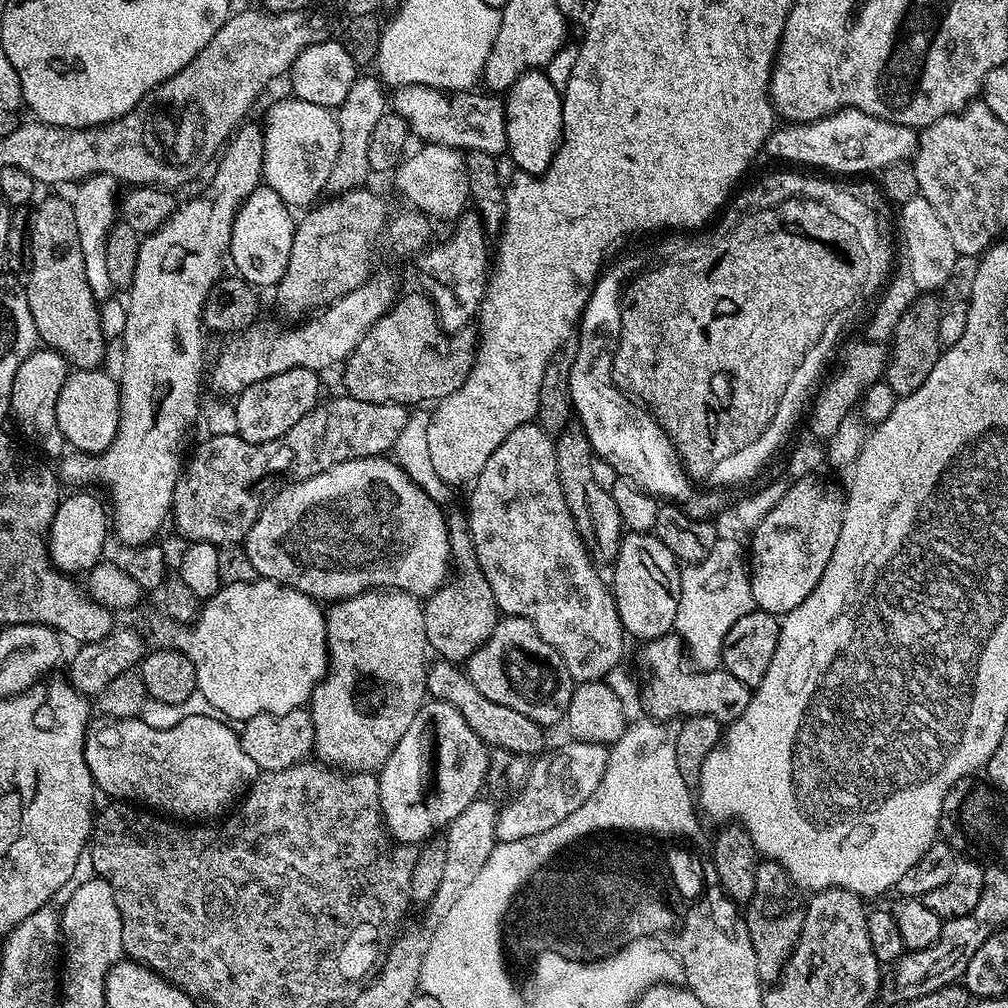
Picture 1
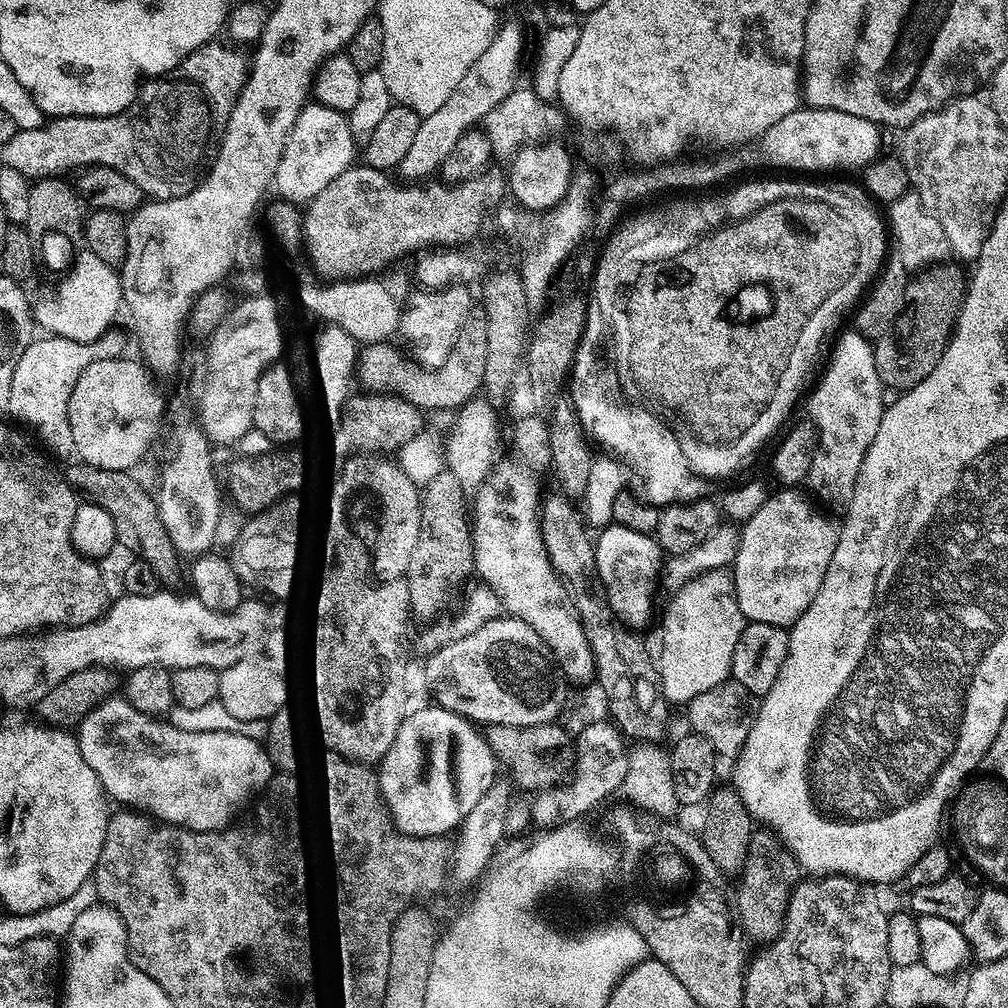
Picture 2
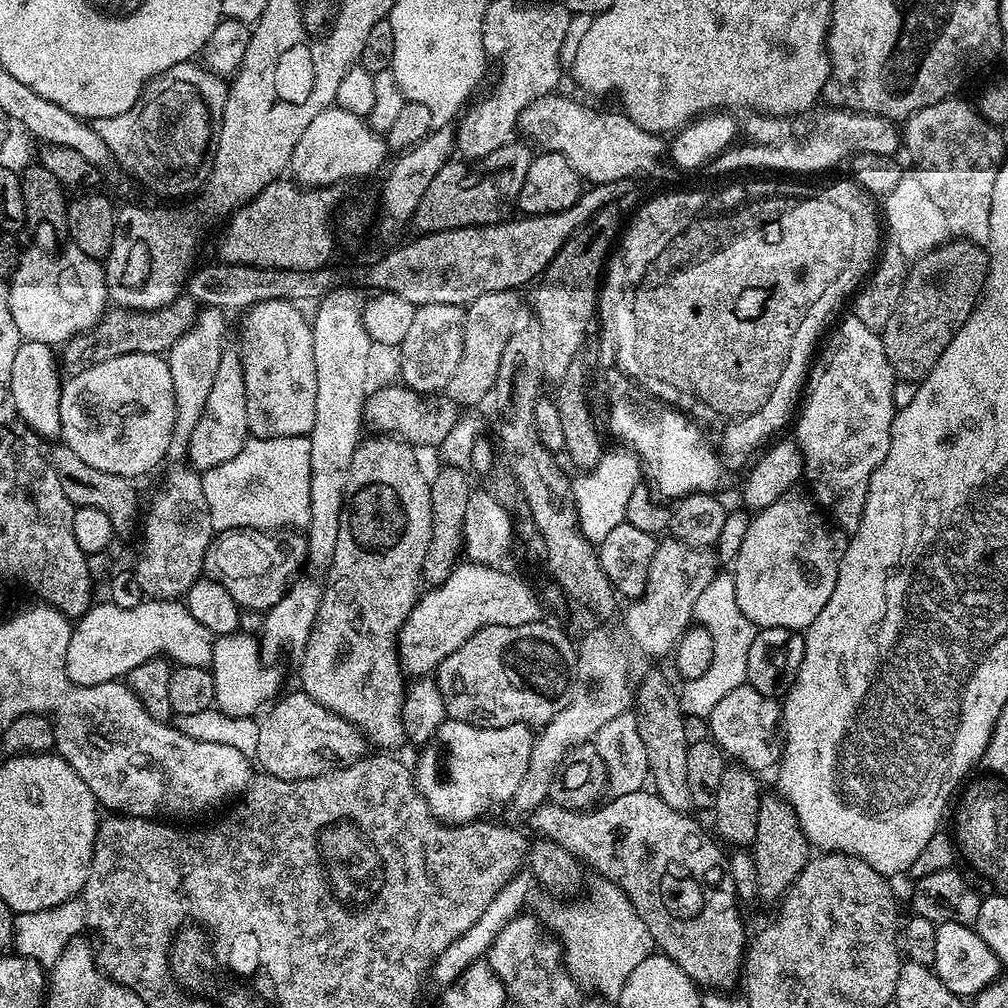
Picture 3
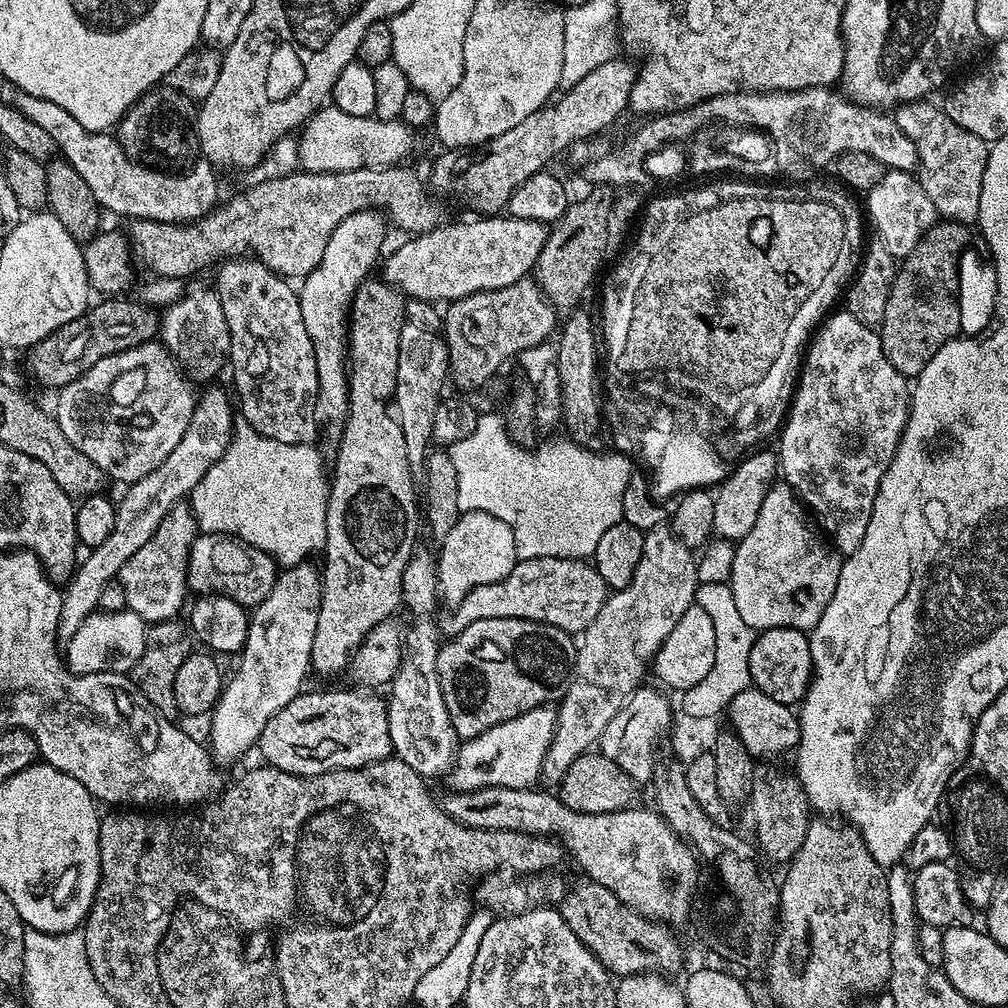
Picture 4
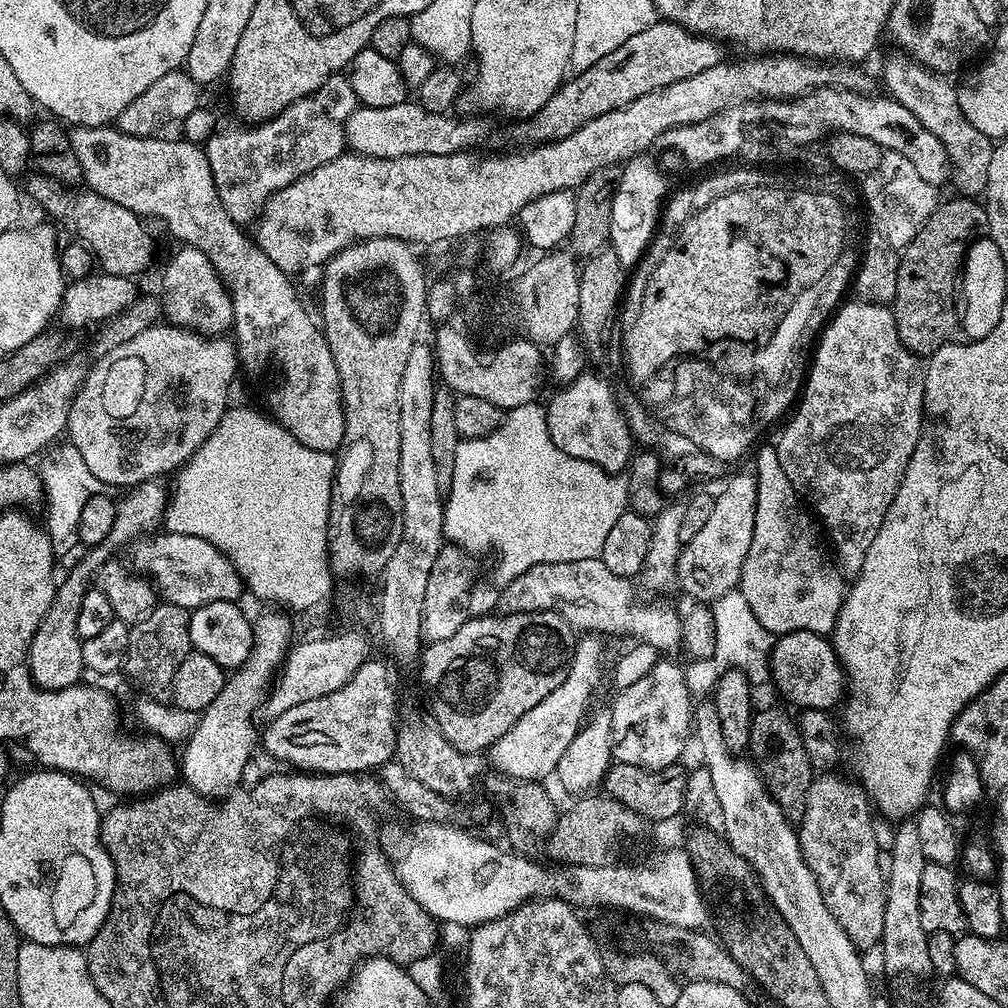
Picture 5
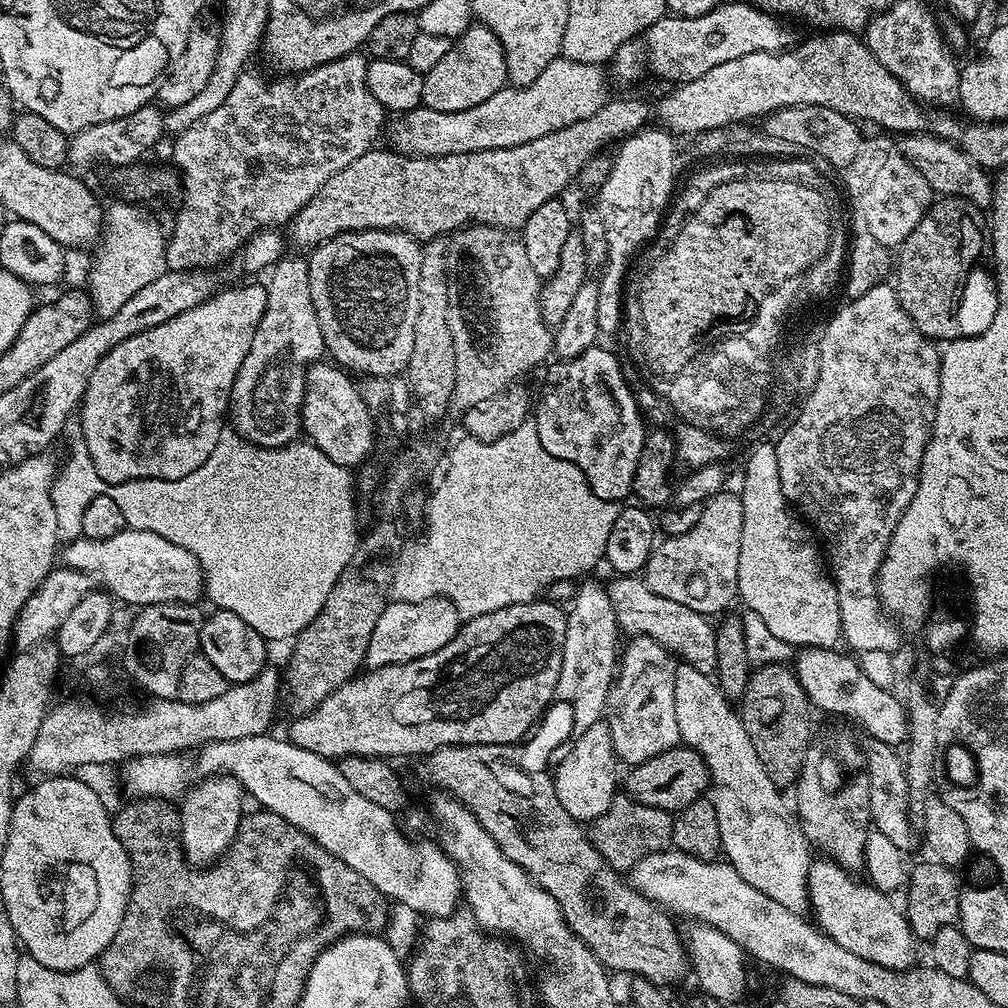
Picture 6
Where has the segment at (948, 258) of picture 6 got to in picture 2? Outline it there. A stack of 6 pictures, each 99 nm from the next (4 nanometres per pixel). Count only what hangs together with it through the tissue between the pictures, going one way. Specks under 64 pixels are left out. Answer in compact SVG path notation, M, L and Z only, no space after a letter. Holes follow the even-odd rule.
M937 262L912 276L905 290L904 308L897 314L891 331L874 344L874 362L881 385L907 390L918 386L938 366L964 302L966 272L959 266L956 262Z

